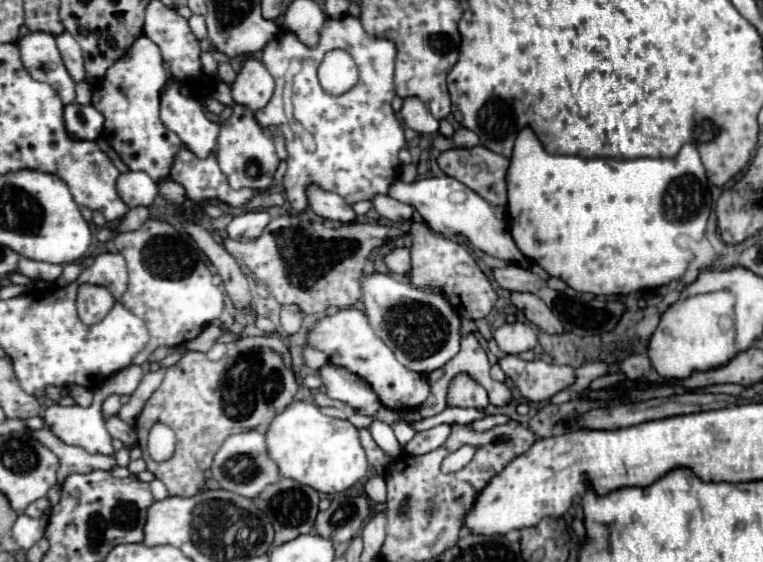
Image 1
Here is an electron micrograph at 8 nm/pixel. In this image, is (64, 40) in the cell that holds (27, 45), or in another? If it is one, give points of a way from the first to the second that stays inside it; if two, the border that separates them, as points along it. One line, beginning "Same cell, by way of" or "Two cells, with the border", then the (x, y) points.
Two cells, with the border (55, 35), (55, 43), (62, 55), (64, 64), (70, 76), (77, 83)

